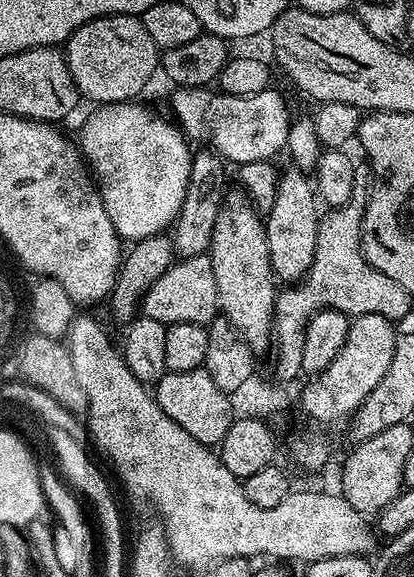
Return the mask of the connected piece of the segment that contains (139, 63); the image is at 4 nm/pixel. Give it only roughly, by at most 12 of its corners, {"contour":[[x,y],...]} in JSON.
{"contour":[[101,16],[64,45],[79,97],[133,101],[160,68],[136,16]]}

